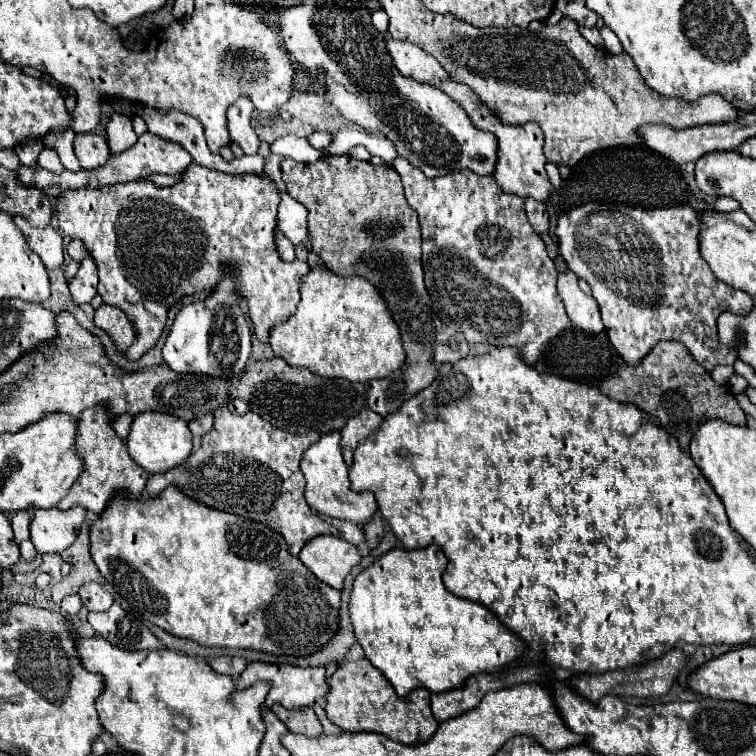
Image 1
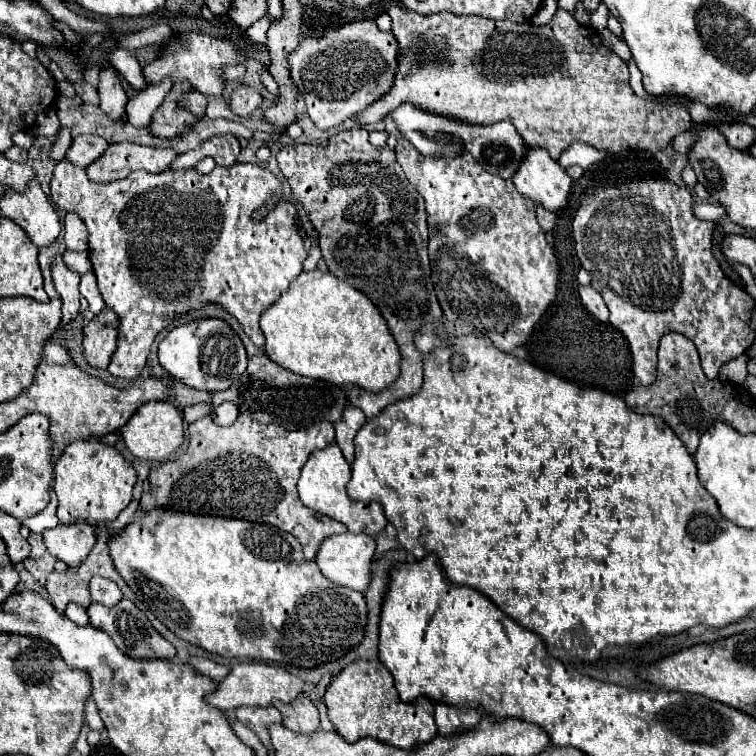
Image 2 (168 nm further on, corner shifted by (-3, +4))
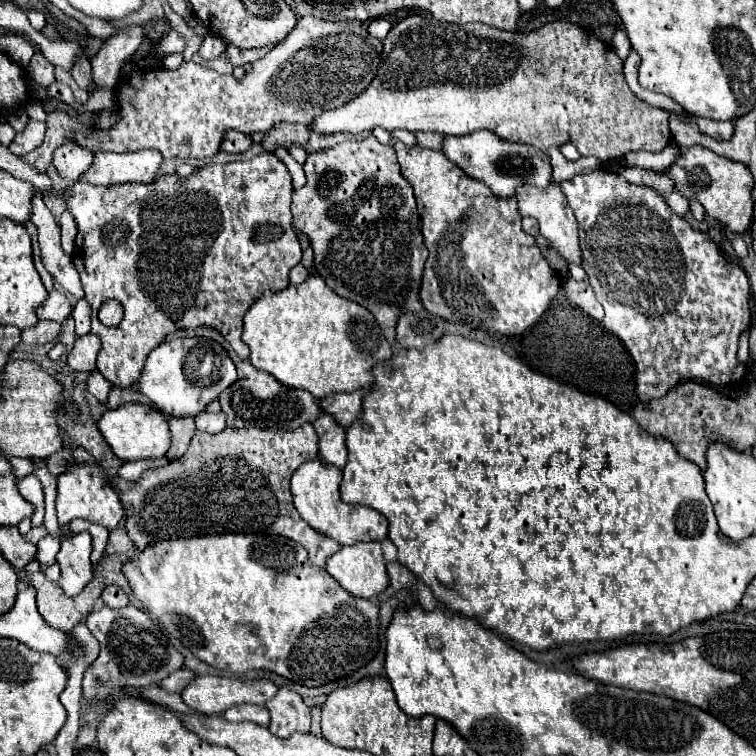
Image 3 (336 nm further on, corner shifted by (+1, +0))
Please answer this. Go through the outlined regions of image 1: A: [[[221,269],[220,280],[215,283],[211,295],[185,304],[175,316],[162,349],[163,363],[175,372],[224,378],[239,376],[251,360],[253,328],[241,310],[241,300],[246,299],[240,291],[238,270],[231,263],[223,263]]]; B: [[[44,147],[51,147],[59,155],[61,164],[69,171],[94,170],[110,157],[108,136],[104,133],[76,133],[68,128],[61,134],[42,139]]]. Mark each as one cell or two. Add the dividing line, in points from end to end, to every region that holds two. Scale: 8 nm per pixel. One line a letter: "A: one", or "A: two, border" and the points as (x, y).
A: one
B: two, border (76, 133), (73, 139), (73, 151), (78, 159), (80, 168)

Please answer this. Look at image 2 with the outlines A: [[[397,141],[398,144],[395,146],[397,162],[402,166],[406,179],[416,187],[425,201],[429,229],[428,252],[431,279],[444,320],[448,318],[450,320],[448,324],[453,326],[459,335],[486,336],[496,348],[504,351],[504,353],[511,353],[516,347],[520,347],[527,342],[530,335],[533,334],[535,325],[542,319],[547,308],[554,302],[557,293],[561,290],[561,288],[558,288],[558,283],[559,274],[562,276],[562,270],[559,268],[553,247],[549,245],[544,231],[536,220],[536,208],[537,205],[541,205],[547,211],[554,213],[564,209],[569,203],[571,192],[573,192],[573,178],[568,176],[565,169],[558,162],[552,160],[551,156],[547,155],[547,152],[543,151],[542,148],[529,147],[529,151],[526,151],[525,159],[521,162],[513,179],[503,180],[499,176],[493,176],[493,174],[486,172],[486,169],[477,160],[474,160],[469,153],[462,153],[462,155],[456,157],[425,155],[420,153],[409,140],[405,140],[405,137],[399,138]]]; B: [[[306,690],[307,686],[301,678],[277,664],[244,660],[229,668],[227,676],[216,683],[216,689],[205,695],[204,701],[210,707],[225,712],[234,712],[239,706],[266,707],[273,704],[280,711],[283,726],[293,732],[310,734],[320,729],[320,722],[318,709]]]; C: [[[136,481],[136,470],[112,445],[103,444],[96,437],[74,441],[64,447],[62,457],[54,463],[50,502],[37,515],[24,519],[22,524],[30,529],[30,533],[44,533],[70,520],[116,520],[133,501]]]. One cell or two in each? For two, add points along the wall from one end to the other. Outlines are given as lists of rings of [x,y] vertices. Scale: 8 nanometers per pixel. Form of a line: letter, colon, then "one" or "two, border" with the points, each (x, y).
A: two, border (512, 179), (511, 182), (517, 191), (529, 197), (536, 205)
B: two, border (305, 691), (302, 690), (287, 702), (275, 699), (271, 703)
C: two, border (53, 490), (57, 500), (56, 515), (61, 522)

